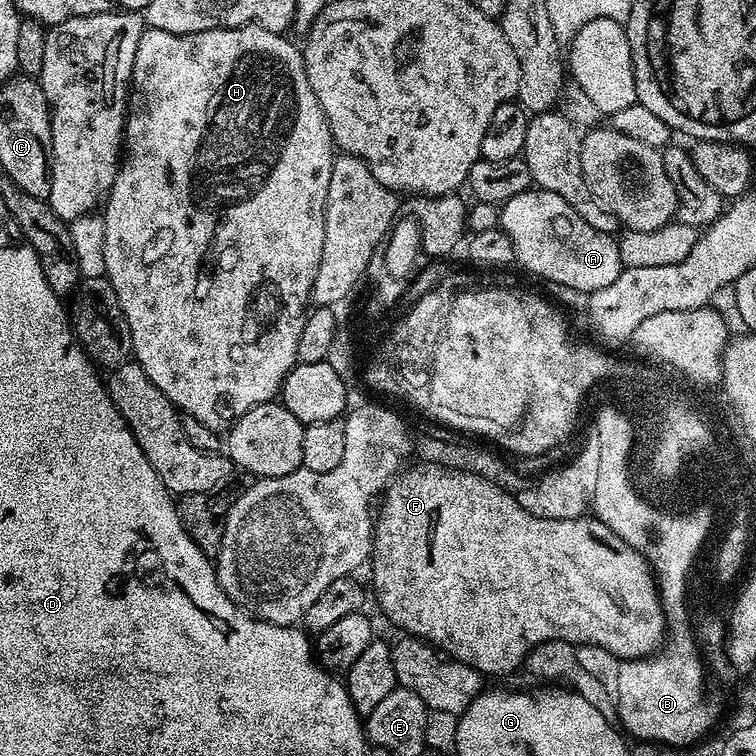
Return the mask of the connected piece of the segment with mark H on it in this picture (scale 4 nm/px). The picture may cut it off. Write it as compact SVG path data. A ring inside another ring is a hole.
M257 24L215 28L181 36L145 27L138 38L138 50L134 50L120 169L102 208L106 226L104 275L108 277L110 286L114 286L114 294L118 294L122 314L126 314L135 363L142 366L146 378L150 378L150 382L154 382L154 386L158 386L158 390L162 390L180 412L198 418L202 426L210 426L219 433L231 428L242 414L246 414L246 410L254 410L254 406L279 397L289 370L298 363L298 337L302 334L306 309L310 304L314 274L318 274L318 262L322 262L324 199L326 190L330 190L334 145L328 122L318 106L318 98L314 98L314 90L310 90L310 82L304 73L301 49L297 45L295 48L288 38Z

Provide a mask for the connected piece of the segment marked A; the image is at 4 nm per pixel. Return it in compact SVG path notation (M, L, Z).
M535 186L527 188L522 194L510 198L510 202L503 204L499 211L499 228L508 235L514 246L516 264L548 280L549 285L574 286L576 292L591 294L603 288L608 289L610 282L614 282L614 278L618 278L622 271L617 237L602 230L594 230L594 226L590 226L590 222L579 216L570 202L566 202L566 198L550 194L550 190Z

